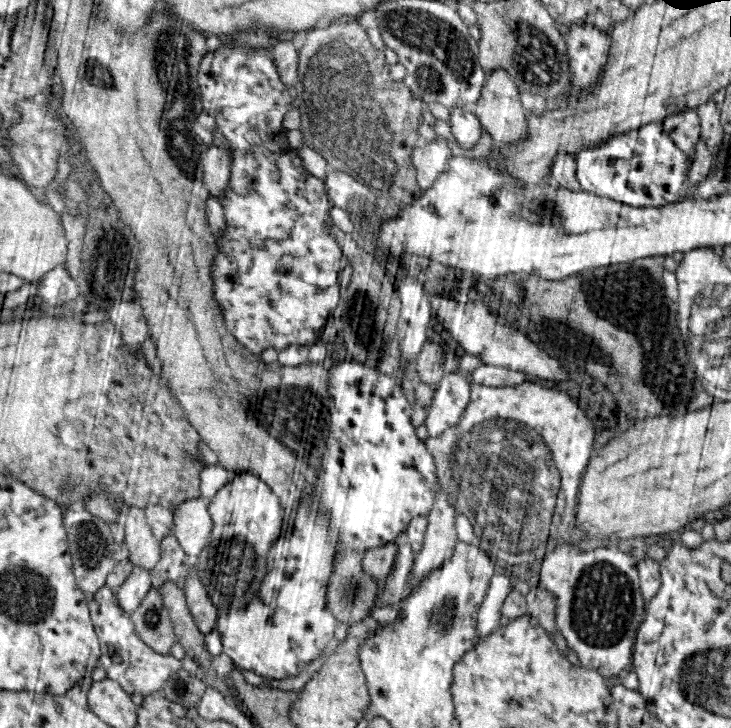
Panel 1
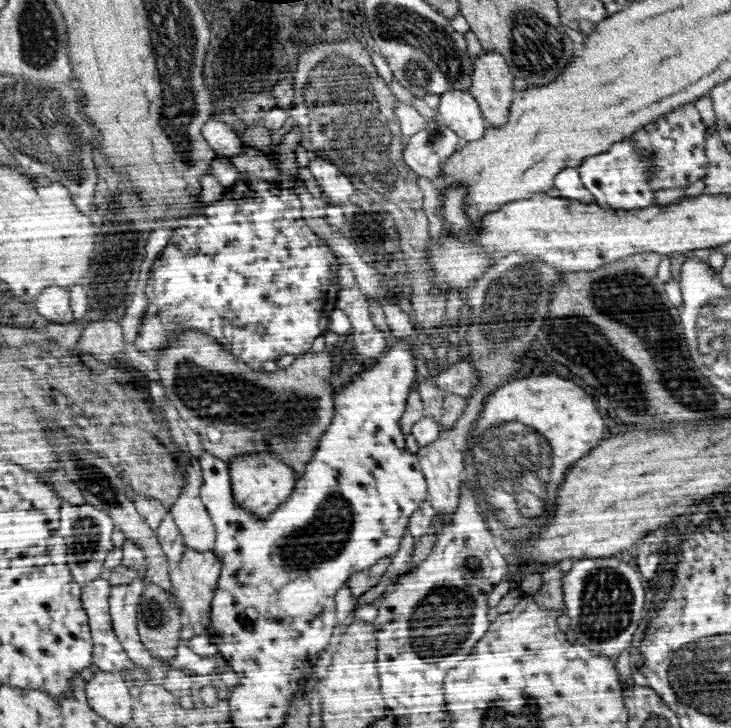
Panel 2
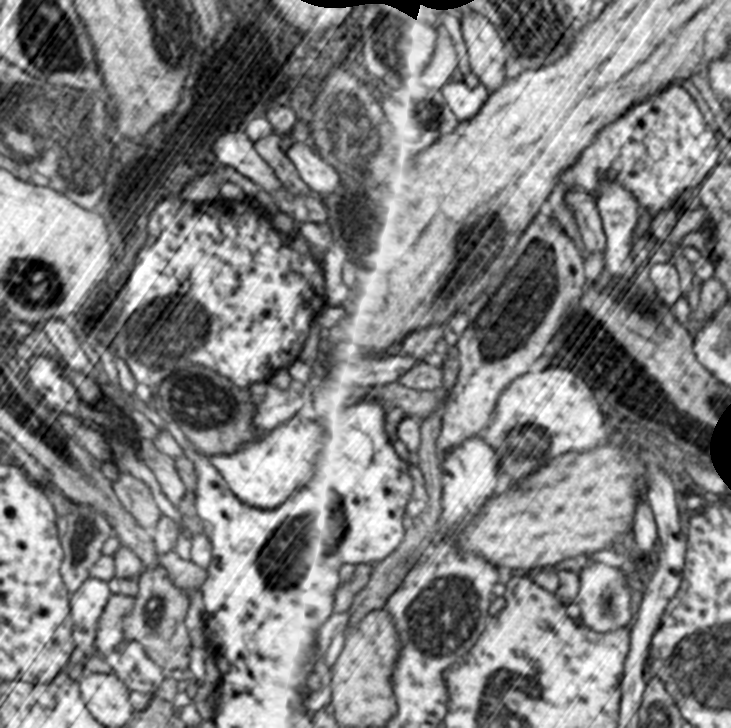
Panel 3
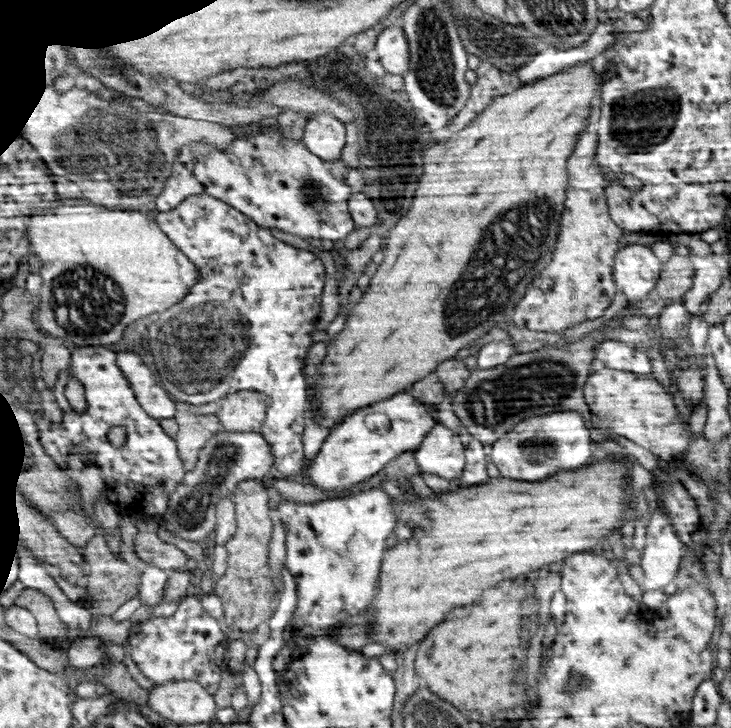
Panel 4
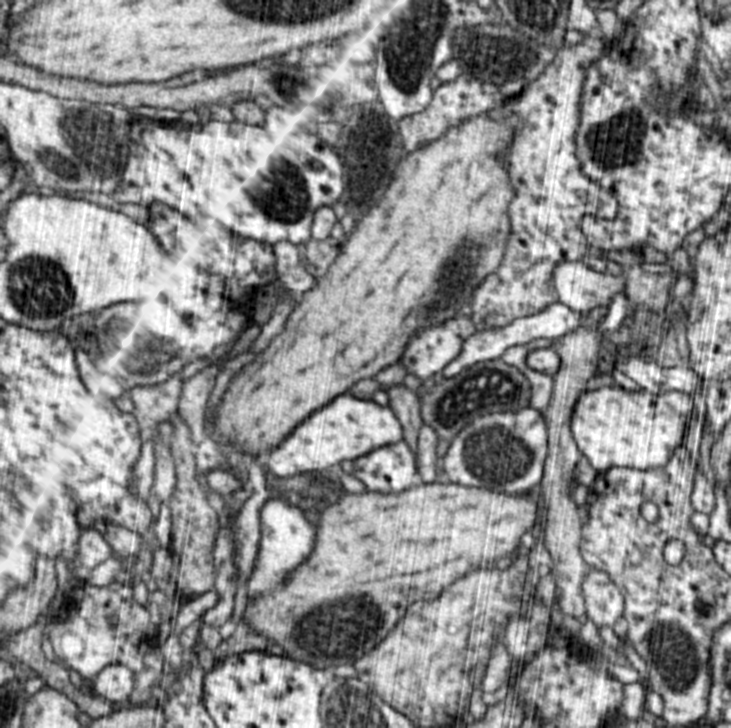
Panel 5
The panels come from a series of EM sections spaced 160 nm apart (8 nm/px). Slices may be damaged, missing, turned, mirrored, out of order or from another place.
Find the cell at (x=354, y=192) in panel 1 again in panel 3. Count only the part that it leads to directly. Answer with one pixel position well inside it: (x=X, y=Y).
(x=324, y=179)

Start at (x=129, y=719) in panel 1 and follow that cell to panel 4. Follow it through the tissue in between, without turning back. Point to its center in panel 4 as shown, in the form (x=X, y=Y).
(x=187, y=703)

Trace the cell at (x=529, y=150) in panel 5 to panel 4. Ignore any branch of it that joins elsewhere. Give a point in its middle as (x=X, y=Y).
(x=579, y=286)

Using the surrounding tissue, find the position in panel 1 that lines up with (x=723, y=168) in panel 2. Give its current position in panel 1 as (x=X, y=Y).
(x=723, y=168)

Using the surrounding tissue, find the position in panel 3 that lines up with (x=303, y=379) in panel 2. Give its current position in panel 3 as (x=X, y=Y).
(x=302, y=385)

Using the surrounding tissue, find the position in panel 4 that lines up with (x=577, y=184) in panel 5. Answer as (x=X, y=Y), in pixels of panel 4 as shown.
(x=609, y=170)

